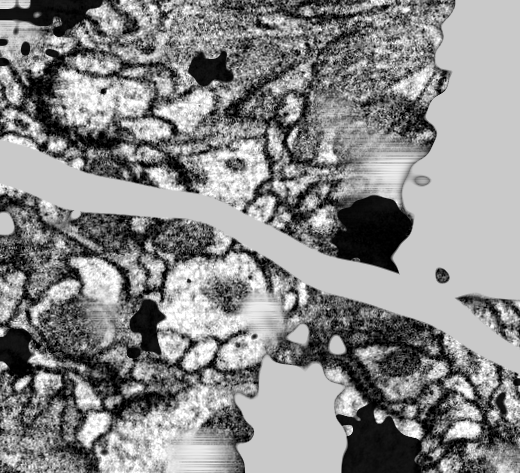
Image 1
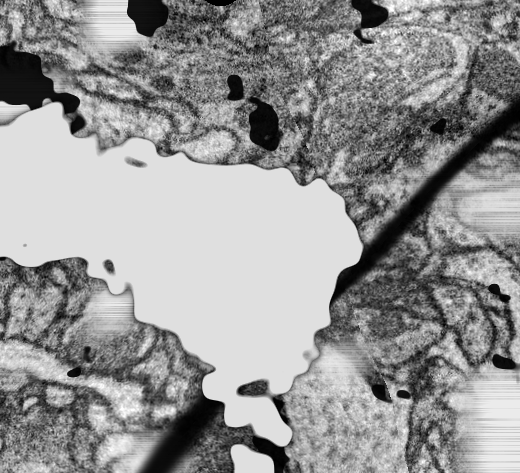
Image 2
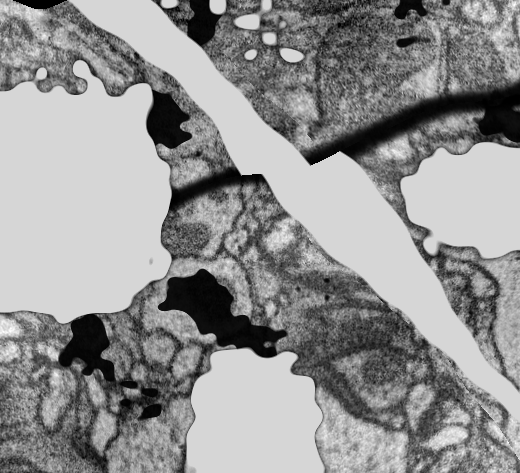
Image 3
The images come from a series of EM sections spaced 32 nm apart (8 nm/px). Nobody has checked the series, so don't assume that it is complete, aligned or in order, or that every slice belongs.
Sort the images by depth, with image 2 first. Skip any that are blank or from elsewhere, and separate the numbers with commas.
2, 1, 3

